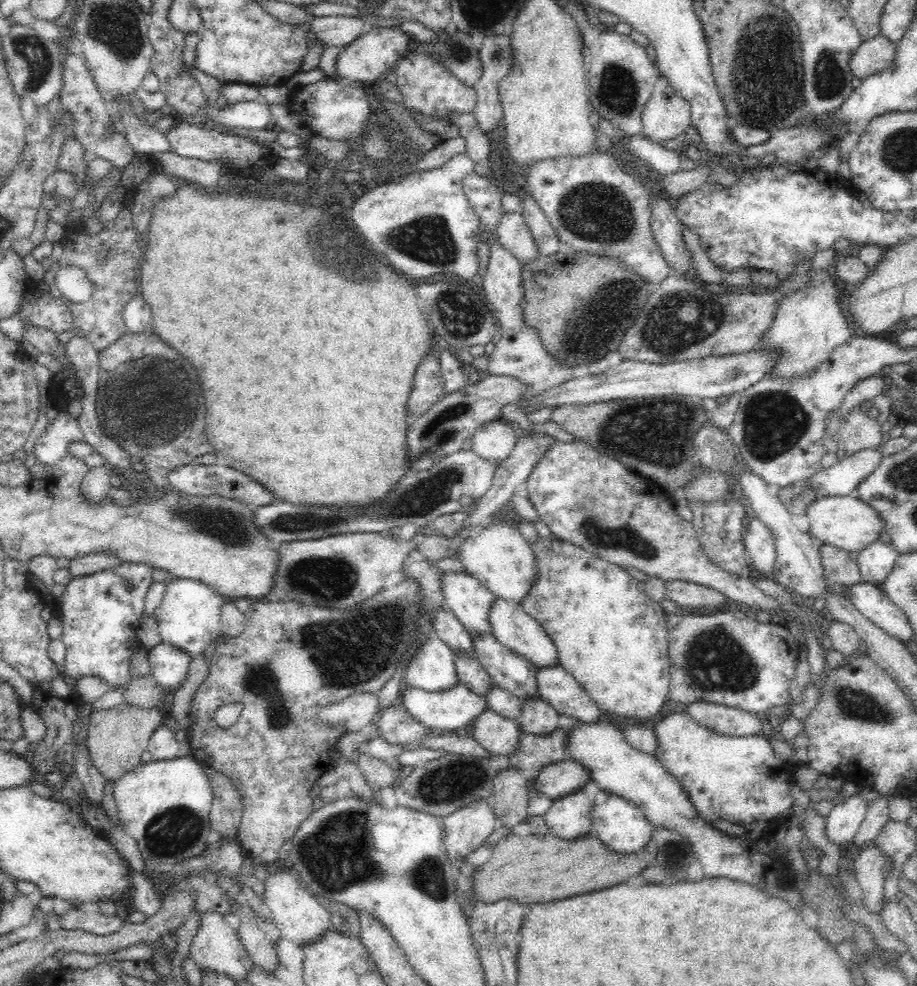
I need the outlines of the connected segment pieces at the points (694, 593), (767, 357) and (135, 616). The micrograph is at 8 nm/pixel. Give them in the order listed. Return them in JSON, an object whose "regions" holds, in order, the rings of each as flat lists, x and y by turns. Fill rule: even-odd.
{"regions":[[[683,580,665,582,665,598,675,602,681,608,716,606,728,601,721,592,713,588]],[[768,349,736,353,726,356,709,356,703,359,690,359,664,364,634,361,625,359,605,373,589,375,585,378,570,379,562,384,538,394,536,397,516,402,527,414,544,408,560,408,560,406,580,406,624,398,664,398,664,396,688,396,698,400,730,397,760,382,764,374,776,364,776,351]],[[122,561,112,569,74,576,68,580,61,596,54,600,55,612,62,621,60,639,66,648,61,674,68,681,74,683,83,676,99,676,107,682,110,689,126,692,126,688,130,686,129,682,134,678,131,676,130,659,137,649,136,642,139,641,136,638,134,624,143,614,144,598,154,582,152,573,155,569,155,566,146,562]]]}

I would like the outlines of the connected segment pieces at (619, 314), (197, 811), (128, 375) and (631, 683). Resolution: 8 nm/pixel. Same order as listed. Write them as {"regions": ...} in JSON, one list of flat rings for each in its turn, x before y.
{"regions":[[[561,250,551,255,537,256,532,262,522,264,520,285,522,285,522,302,520,302,520,307,522,307,524,325,536,329,536,333,540,337,540,343,544,345,544,349,546,349,548,354,556,358,558,363,566,363,566,365,570,366,588,365,600,357,604,357,608,352,617,350,617,346,621,343,622,338,624,338,625,332,634,324,636,317,640,314,640,309,646,304,649,294,653,291,653,286,646,282,646,279,636,275,634,271,626,269,618,259,582,253,582,251,570,253,566,250]],[[192,756,174,760,152,759,125,772,114,782,118,824,136,840,142,859,177,866,187,858,198,857,207,848,212,829,209,814,213,792,198,760]],[[150,325,147,326,147,331,139,335,124,333,120,340,99,351,99,384,96,388,95,408,105,434,131,457,144,462,143,472,156,487,156,494,165,493,170,489,170,484,167,484,170,472,192,464,197,456,214,454,213,446,205,436,206,408,204,408,204,396,202,396,202,386,198,382,198,374,194,366,182,358,182,376,180,376,180,354,170,346,166,346,152,332]],[[539,537,535,542,529,542,530,549,534,553,534,563,536,563,536,578,526,592,526,596,518,602,525,613,528,613,546,634,552,639,556,652,558,653,559,664,564,667,569,674,581,685,589,697,600,707,603,714,611,714,617,718,626,720,648,722,654,718,666,700,668,700,671,676,669,675,669,640,667,635,667,616,660,604,650,599,645,592,645,586,640,580,634,579,624,568,616,566,600,557,564,540,554,538]]]}

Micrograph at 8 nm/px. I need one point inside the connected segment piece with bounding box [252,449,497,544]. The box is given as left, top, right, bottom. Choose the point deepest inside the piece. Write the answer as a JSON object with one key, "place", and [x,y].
{"place":[459,482]}

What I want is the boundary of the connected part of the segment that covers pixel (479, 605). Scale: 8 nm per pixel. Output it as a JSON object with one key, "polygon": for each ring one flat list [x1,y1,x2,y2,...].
{"polygon":[[465,571,442,572,444,602,471,634,490,634,488,610,494,602,493,595,477,578]]}

